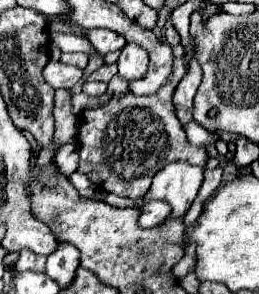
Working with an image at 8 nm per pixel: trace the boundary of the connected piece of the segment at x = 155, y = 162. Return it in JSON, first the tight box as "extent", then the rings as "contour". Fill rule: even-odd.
{"extent":[77,45,207,199],"contour":[[[183,45],[173,47],[173,55],[173,81],[165,85],[165,89],[159,89],[153,97],[135,97],[133,93],[127,93],[121,99],[111,99],[105,107],[87,109],[81,113],[77,133],[77,149],[81,155],[79,171],[107,193],[137,199],[145,195],[153,175],[165,165],[173,161],[185,161],[203,167],[207,161],[207,151],[203,147],[191,147],[187,141],[183,125],[177,121],[173,109],[171,95],[175,85],[187,73],[183,63]]]}

